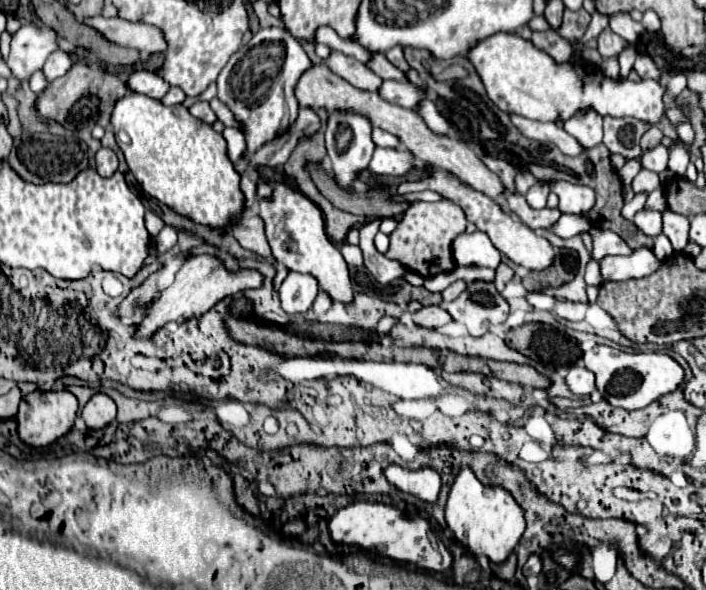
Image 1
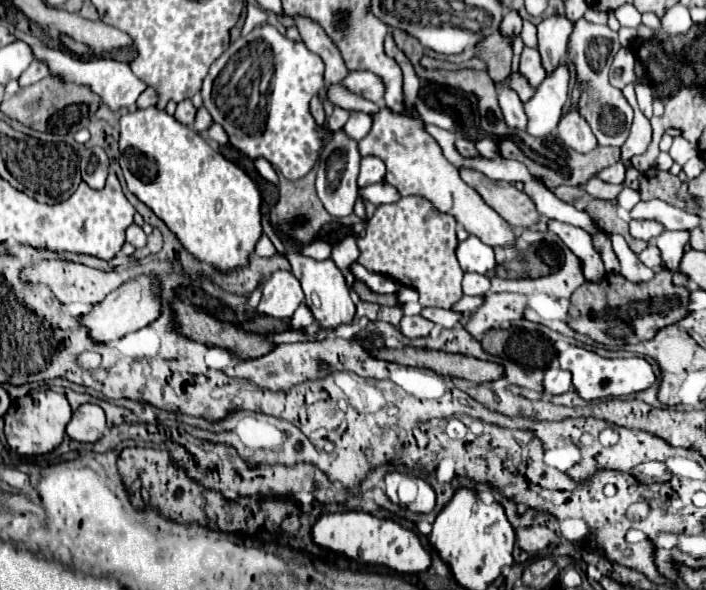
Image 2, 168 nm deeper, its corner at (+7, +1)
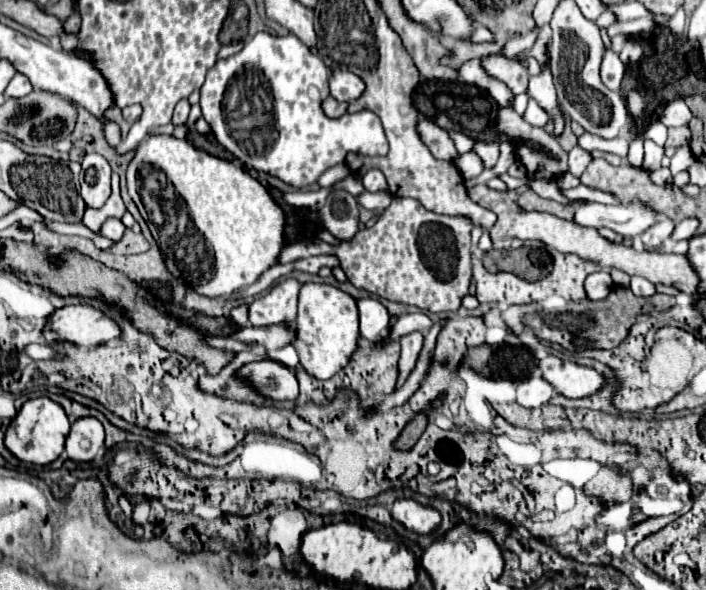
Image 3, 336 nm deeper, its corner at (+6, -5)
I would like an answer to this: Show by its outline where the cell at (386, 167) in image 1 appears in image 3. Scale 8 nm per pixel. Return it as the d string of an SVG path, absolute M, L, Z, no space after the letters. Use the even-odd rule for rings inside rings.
M368 170L364 176L362 176L362 184L368 192L378 192L378 190L388 190L386 186L386 178L380 170Z

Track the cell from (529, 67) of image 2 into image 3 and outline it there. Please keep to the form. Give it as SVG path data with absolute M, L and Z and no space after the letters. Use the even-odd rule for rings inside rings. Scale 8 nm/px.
M488 56L488 58L482 58L482 64L490 76L506 82L514 94L528 92L528 78L530 76L528 76L528 70L522 62L510 60L506 56Z

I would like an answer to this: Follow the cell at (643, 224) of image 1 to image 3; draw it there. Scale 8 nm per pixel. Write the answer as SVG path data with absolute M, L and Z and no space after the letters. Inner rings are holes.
M662 218L658 224L650 226L650 228L640 236L642 242L644 242L644 248L646 248L646 250L656 250L658 246L662 246L662 244L670 238L672 230L674 230L674 222L672 222L670 218Z

